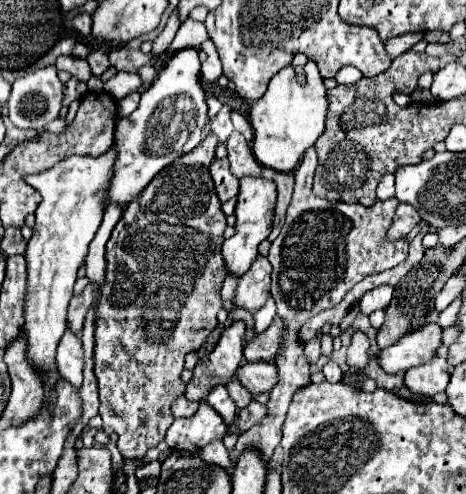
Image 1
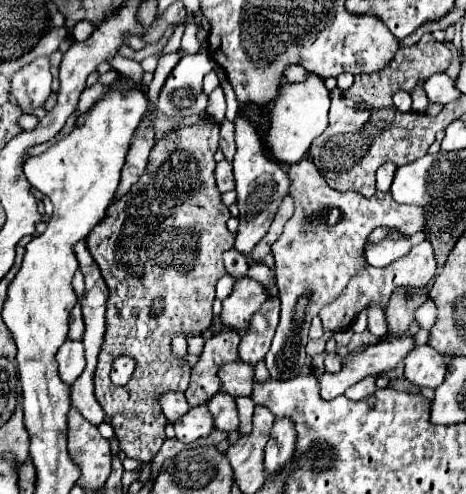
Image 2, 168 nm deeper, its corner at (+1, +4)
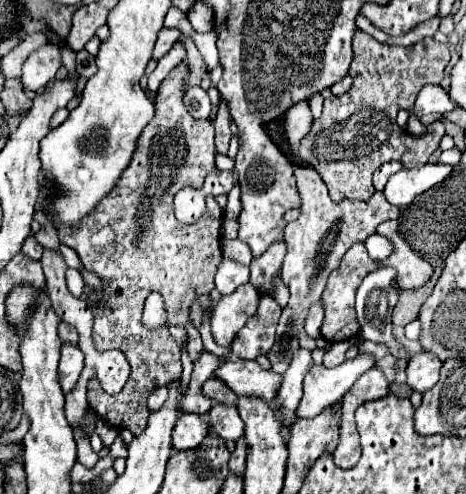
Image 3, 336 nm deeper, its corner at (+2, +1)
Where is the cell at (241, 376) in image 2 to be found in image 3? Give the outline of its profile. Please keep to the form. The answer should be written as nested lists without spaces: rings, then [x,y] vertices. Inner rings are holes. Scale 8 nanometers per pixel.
[[[214,377],[204,383],[202,393],[208,399],[218,401],[218,403],[224,403],[224,405],[236,405],[236,399],[238,399],[238,395],[232,389],[228,389],[220,379],[214,379]]]

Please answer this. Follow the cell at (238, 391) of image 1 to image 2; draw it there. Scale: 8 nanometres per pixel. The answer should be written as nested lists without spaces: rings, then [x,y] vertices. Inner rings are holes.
[[[239,396],[239,398],[235,398],[235,402],[237,402],[237,410],[239,410],[239,420],[241,420],[239,432],[247,434],[247,432],[251,432],[251,418],[253,418],[253,408],[255,408],[253,398],[251,396],[245,396],[245,398]]]

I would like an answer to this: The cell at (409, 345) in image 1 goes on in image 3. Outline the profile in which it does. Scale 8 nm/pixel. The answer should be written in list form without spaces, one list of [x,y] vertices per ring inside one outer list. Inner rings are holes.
[[[360,353],[356,359],[344,361],[334,369],[326,369],[324,365],[314,365],[304,377],[304,395],[300,407],[296,409],[296,417],[310,419],[320,415],[328,405],[340,401],[354,381],[368,369],[374,367],[374,359],[370,355]]]

